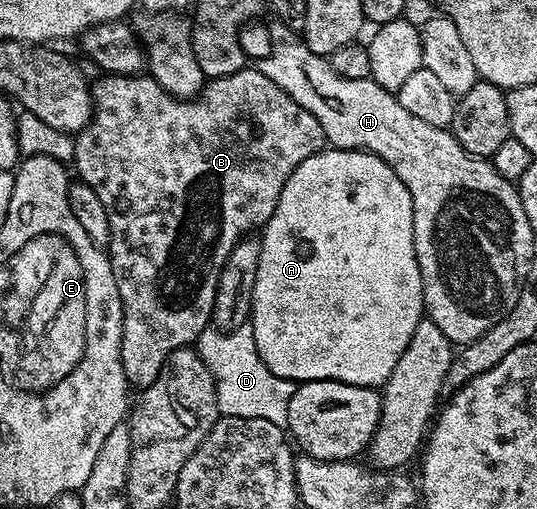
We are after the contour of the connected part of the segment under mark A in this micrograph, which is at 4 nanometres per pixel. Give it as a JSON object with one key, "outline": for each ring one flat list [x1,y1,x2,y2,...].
{"outline":[[323,149,291,172,260,240,251,325,263,364,294,384,331,380,384,387,423,317,407,184,382,158,366,150]]}

